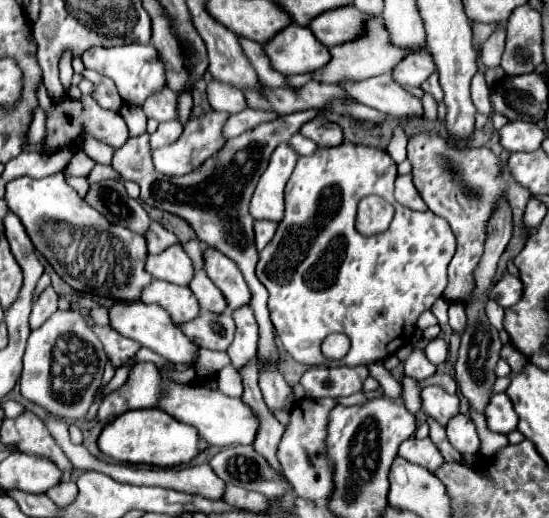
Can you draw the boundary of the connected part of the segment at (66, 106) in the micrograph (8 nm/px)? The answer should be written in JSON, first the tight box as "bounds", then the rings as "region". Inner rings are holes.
{"bounds":[23,96,127,154],"region":[[[81,96],[81,98],[61,98],[61,100],[53,100],[51,108],[45,110],[47,122],[45,122],[45,136],[39,144],[29,144],[23,142],[23,152],[41,152],[41,154],[55,154],[63,148],[71,148],[79,138],[83,138],[85,134],[91,134],[95,140],[109,144],[111,148],[121,148],[121,144],[125,144],[127,140],[127,124],[125,120],[111,110],[101,108],[91,96]]]}

